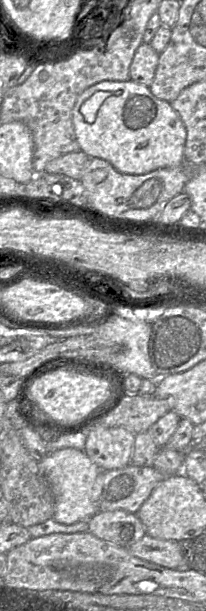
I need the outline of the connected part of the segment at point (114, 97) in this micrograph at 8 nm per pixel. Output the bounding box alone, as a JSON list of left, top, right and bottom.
[72,80,186,175]

